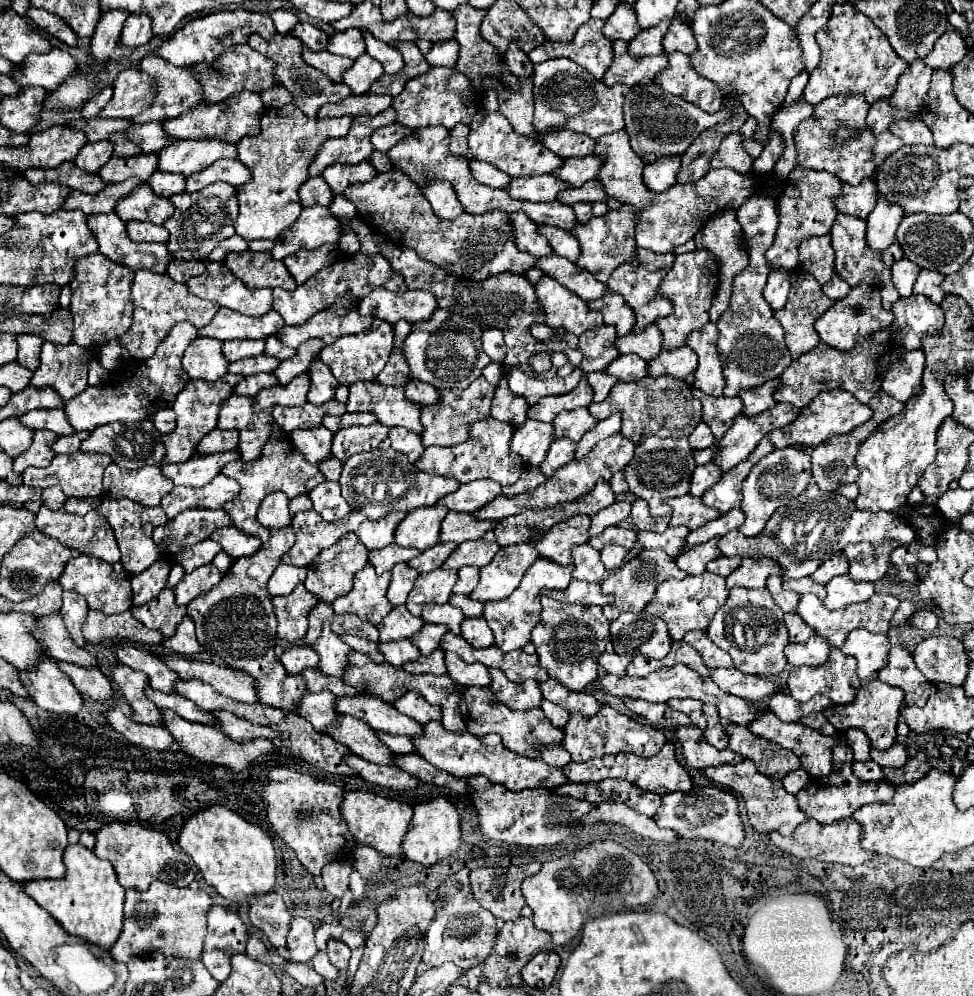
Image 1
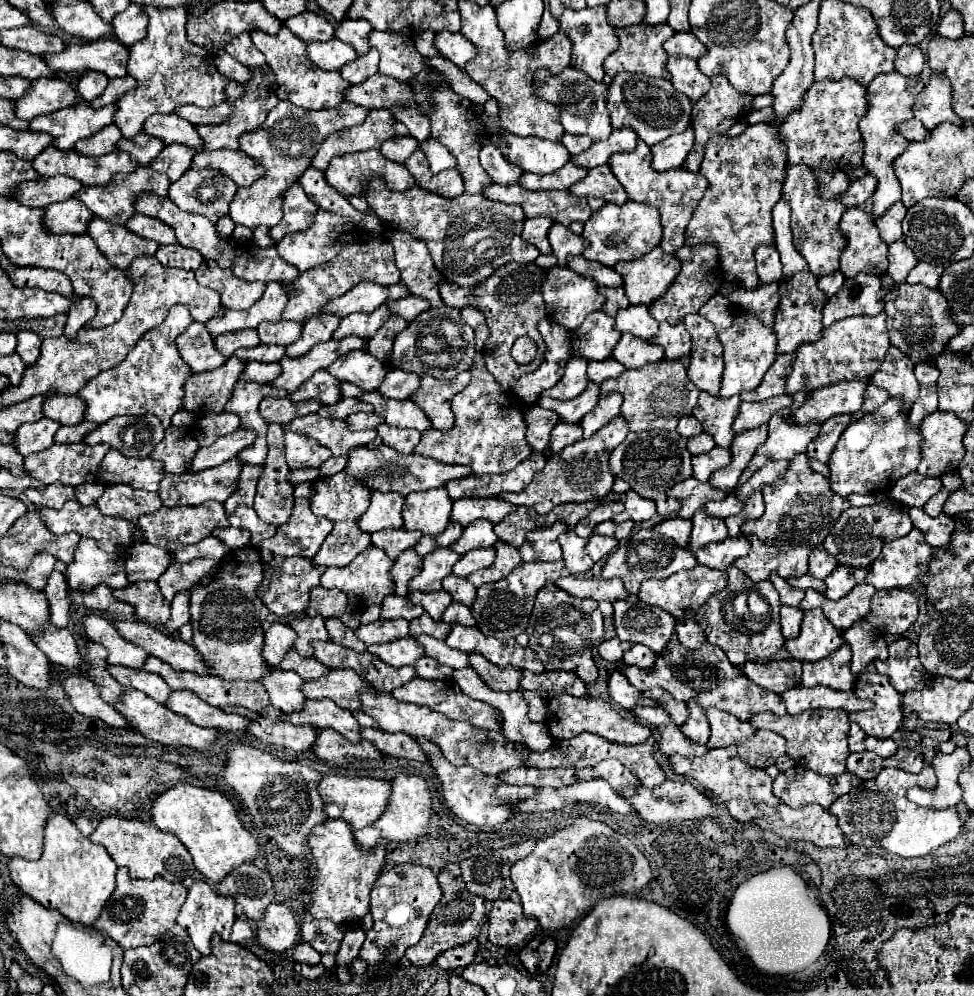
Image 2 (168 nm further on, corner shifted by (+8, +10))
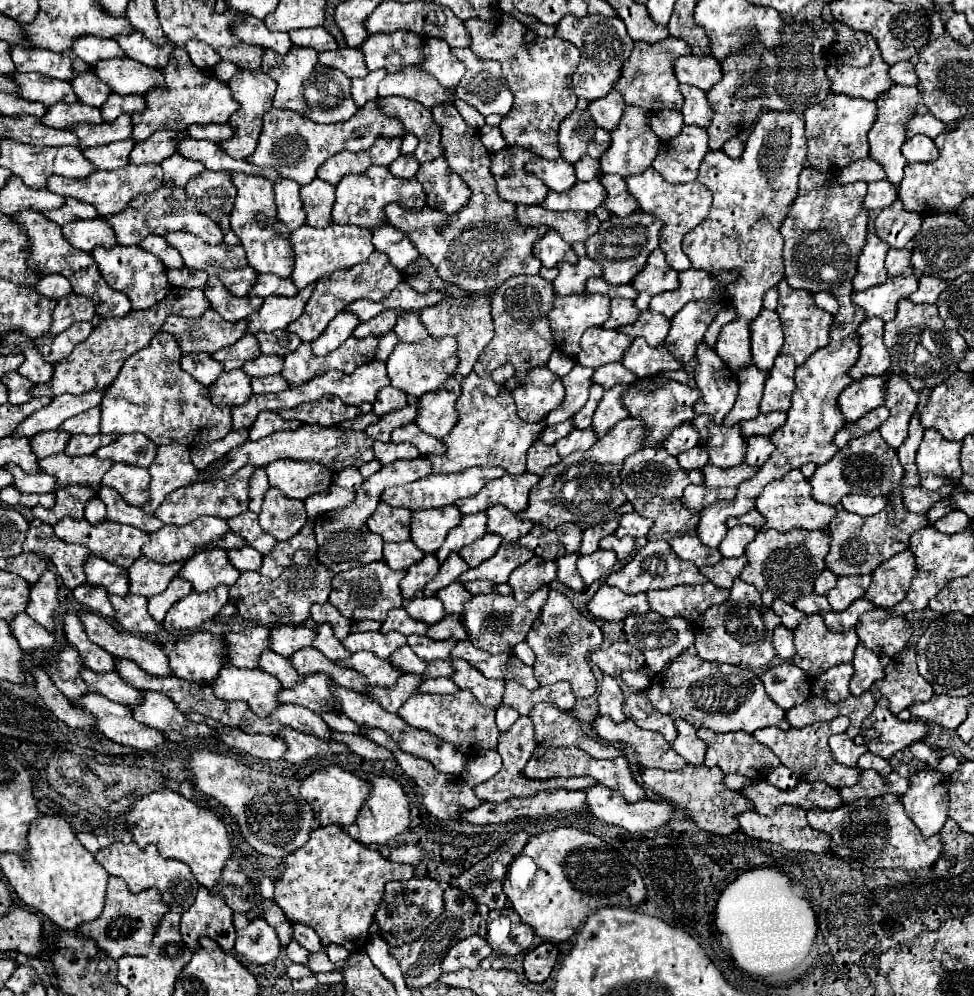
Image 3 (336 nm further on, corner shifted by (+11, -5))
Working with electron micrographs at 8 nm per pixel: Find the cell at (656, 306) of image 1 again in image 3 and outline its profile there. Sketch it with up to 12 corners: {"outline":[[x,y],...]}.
{"outline":[[653,250],[631,286],[635,308],[647,310],[653,296],[677,290],[677,272]]}

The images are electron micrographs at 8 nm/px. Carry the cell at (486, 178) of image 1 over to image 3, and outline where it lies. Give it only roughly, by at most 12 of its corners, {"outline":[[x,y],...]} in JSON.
{"outline":[[529,152],[491,154],[497,194],[513,204],[541,204],[549,188],[523,172]]}

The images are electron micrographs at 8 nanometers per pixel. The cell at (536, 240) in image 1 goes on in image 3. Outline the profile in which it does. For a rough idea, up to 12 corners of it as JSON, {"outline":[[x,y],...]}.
{"outline":[[549,230],[533,244],[543,266],[577,262],[571,244]]}

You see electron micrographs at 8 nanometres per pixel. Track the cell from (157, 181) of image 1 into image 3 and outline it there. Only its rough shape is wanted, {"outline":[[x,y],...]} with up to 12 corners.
{"outline":[[177,152],[161,164],[163,184],[183,188],[205,170]]}

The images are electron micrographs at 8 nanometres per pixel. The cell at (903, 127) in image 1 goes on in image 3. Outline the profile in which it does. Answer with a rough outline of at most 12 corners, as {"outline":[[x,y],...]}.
{"outline":[[907,138],[901,152],[907,162],[931,162],[939,156],[933,140]]}

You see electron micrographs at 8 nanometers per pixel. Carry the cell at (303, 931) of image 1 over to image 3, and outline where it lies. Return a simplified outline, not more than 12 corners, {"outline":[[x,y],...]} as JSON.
{"outline":[[265,918],[237,930],[235,952],[271,964],[283,950]]}

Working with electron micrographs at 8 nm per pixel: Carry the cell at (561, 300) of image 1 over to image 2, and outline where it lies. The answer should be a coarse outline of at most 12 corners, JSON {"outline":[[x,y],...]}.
{"outline":[[568,267],[548,269],[548,319],[576,329],[602,309],[596,281]]}

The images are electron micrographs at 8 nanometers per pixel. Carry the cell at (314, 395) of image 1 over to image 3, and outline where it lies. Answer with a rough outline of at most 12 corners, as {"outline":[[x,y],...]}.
{"outline":[[323,396],[293,410],[281,410],[285,420],[333,426],[353,420],[357,406],[337,396]]}

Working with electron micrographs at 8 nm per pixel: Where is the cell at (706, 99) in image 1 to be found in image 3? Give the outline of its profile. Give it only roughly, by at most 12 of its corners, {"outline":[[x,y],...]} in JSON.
{"outline":[[679,84],[685,124],[707,128],[713,112],[701,88]]}

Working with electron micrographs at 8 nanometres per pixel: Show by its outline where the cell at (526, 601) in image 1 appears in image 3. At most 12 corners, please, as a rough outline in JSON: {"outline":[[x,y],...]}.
{"outline":[[549,586],[519,606],[513,596],[473,596],[461,614],[469,640],[511,654],[531,630]]}

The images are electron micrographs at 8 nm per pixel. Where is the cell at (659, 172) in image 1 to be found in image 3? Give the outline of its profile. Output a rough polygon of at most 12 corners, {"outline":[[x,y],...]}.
{"outline":[[683,126],[661,144],[653,168],[671,184],[693,182],[707,132]]}

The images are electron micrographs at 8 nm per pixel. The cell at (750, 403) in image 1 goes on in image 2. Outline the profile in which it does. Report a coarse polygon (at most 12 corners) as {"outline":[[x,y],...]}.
{"outline":[[778,355],[758,389],[742,401],[766,401],[786,393],[794,355]]}

